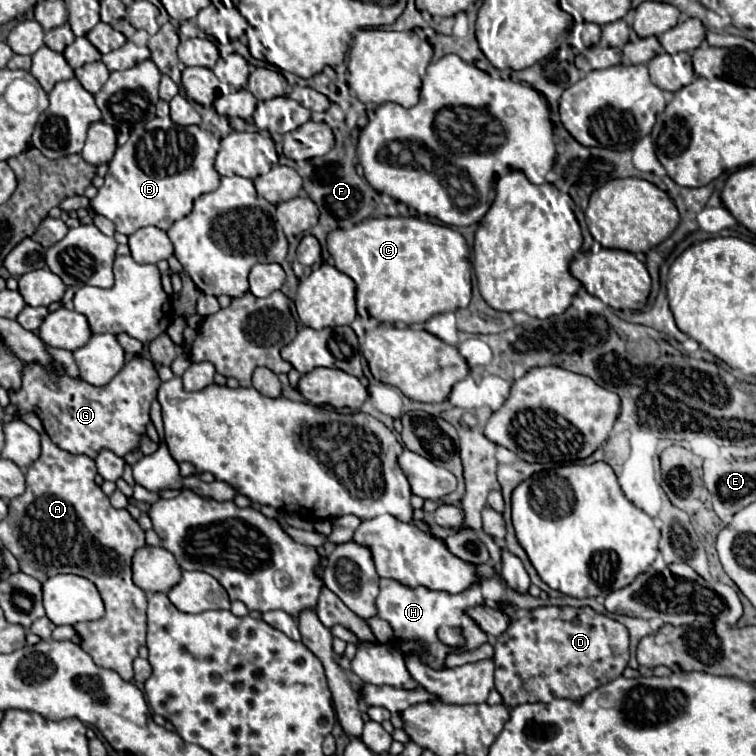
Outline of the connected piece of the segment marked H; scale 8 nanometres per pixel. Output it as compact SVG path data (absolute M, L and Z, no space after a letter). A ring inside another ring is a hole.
M382 579L380 581L380 593L376 597L376 611L378 617L388 621L394 637L398 641L420 641L422 647L414 647L412 653L428 667L432 669L446 669L446 655L452 653L464 653L464 651L474 651L480 645L484 645L488 641L486 633L478 627L478 623L466 613L470 607L478 607L484 605L484 597L480 591L480 583L472 583L468 589L464 589L462 593L448 593L448 591L434 591L428 587L408 587L402 585L400 581L394 579ZM440 627L456 627L460 629L462 635L462 645L458 647L450 647L446 643L442 643L438 639L438 629Z

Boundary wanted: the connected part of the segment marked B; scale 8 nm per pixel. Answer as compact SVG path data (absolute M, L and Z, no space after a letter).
M154 117L152 121L144 123L140 131L132 131L130 139L116 149L112 161L108 163L104 185L98 189L98 195L90 199L90 207L96 215L104 215L106 219L110 219L116 231L124 235L132 235L134 231L146 225L154 225L162 231L168 231L174 221L186 217L192 211L196 197L210 193L218 187L220 175L214 169L214 157L218 149L220 141L210 131L204 131L196 125L182 127L176 125L172 119Z

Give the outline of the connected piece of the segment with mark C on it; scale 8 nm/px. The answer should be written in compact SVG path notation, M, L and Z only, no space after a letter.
M378 217L366 219L352 229L334 229L328 235L328 253L336 261L336 269L356 283L356 293L366 297L368 313L380 323L424 323L426 319L464 309L470 303L470 261L464 237L446 225L422 221L418 217Z

